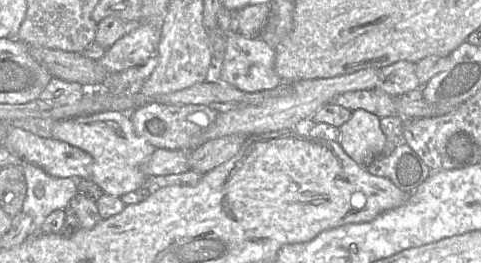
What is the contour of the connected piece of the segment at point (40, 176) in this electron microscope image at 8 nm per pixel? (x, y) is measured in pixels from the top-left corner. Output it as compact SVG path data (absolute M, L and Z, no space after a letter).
M22 162L20 168L27 187L22 212L32 217L32 234L38 234L48 215L55 210L65 210L69 207L70 200L77 194L76 179L52 177L37 165L29 162Z

